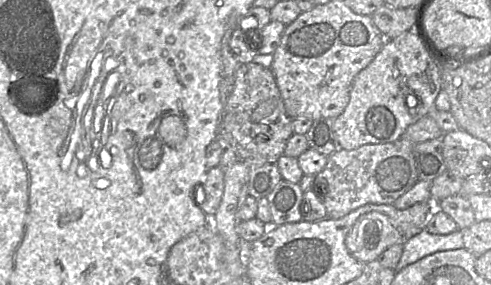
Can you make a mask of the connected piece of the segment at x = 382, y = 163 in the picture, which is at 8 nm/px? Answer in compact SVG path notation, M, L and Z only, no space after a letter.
M398 139L388 143L365 144L352 150L338 149L327 156L324 169L314 178L312 190L324 204L327 218L342 218L367 204L393 204L409 191L419 181L413 156L414 144L406 139Z

